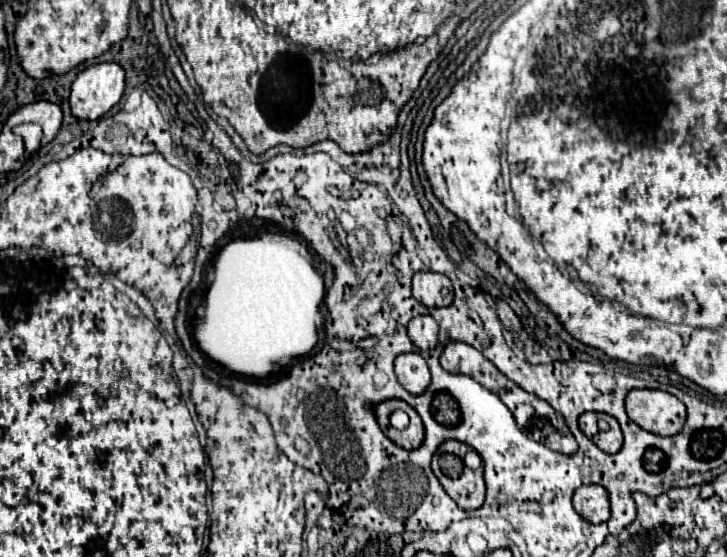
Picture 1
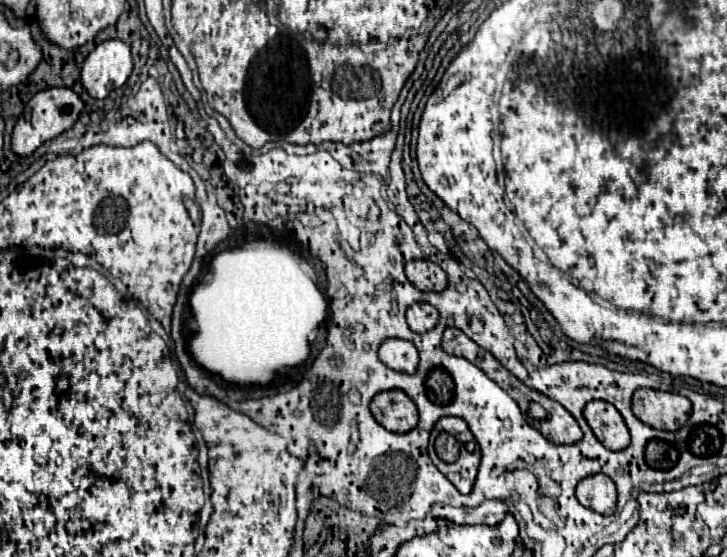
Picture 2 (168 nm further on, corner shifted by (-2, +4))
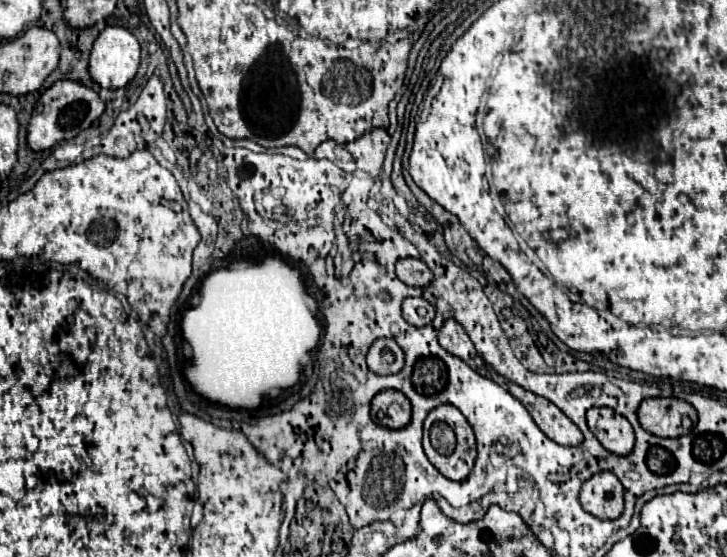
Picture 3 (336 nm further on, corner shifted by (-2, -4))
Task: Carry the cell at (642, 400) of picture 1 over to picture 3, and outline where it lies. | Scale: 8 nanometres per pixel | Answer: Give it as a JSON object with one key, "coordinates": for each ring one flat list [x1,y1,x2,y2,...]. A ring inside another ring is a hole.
{"coordinates":[[646,398,638,408,640,426,656,436,680,438,688,430,682,428,682,418,688,416,696,420,696,410,692,404,680,398]]}

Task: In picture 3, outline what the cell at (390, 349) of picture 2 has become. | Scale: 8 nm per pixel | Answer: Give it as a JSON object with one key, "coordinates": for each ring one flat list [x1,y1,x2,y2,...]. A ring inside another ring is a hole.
{"coordinates":[[376,338,368,350,368,370,374,374,396,374,404,366,404,352,392,338]]}

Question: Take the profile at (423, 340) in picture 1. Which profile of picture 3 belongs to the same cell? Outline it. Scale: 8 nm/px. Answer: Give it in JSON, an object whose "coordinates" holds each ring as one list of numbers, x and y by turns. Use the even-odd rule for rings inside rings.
{"coordinates":[[404,298,402,318,412,326,426,326,434,320,434,306,424,298]]}

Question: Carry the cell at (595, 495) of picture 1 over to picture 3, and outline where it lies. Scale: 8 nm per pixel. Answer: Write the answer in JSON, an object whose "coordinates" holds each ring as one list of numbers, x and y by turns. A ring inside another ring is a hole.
{"coordinates":[[598,472,584,482,580,504,602,520,616,520,624,510,624,488,612,472]]}

